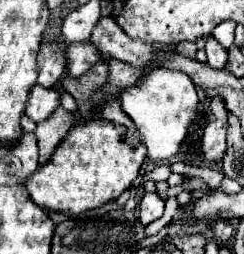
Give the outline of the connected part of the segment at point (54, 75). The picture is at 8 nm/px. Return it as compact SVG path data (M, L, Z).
M47 43L41 45L39 57L37 57L37 65L39 65L39 79L37 83L45 89L51 89L59 83L59 79L65 73L65 55L63 55L63 47Z

